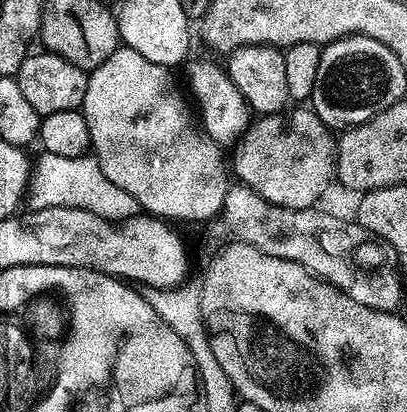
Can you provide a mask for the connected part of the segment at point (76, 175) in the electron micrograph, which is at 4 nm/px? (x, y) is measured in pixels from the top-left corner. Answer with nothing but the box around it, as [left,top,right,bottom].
[29,152,137,222]

